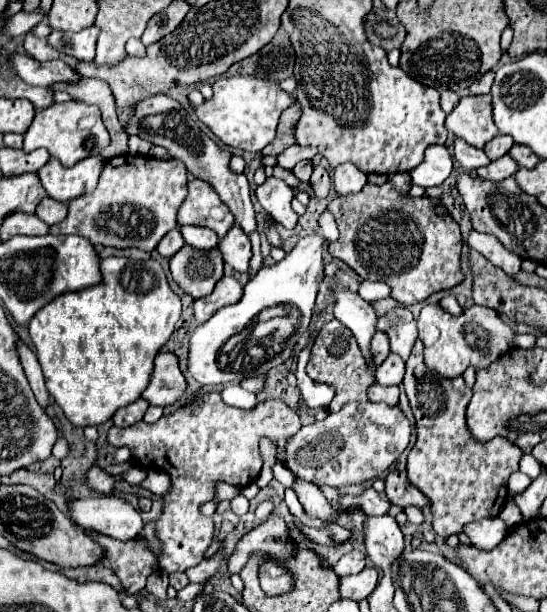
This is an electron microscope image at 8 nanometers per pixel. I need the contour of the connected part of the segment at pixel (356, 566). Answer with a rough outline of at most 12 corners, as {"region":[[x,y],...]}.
{"region":[[350,551],[334,565],[336,575],[360,573],[364,553]]}

